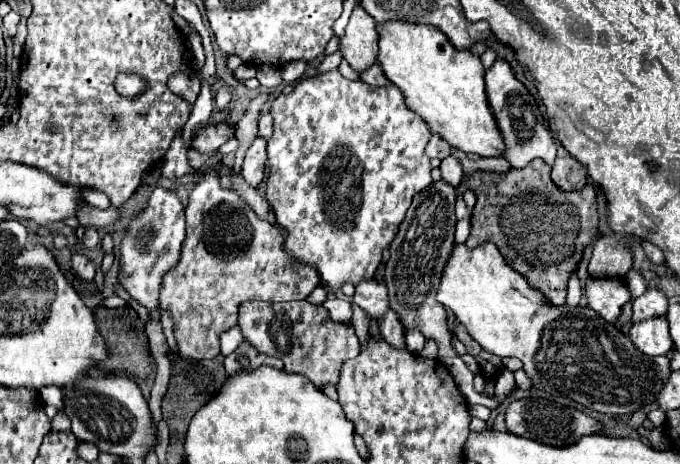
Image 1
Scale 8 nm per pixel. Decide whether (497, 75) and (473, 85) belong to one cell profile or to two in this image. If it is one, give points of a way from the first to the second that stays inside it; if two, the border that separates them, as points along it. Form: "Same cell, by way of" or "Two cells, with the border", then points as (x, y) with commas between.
Two cells, with the border (485, 71), (488, 102), (496, 117), (497, 127), (502, 132), (507, 144), (507, 153), (504, 156)

